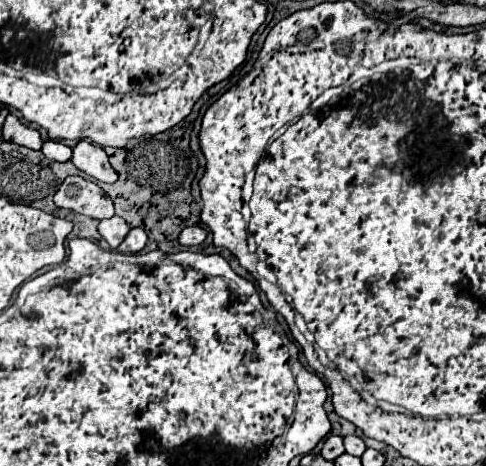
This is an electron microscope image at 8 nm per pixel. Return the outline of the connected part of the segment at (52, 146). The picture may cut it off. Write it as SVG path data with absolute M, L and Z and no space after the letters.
M48 140L48 142L44 142L42 152L46 154L46 158L58 160L58 162L66 162L66 160L70 160L70 156L72 156L72 148L66 146L64 142L58 142L58 140Z

